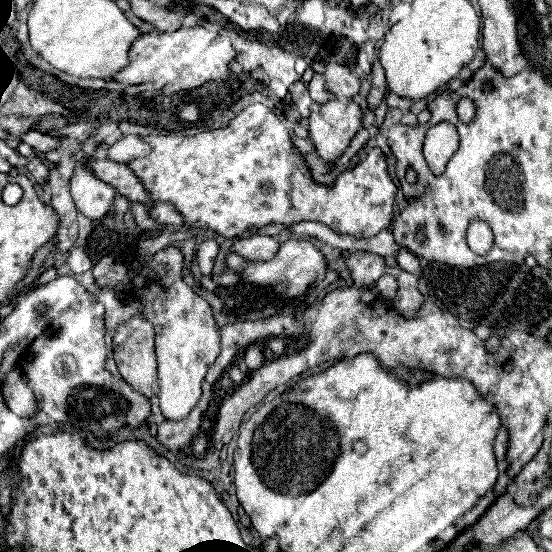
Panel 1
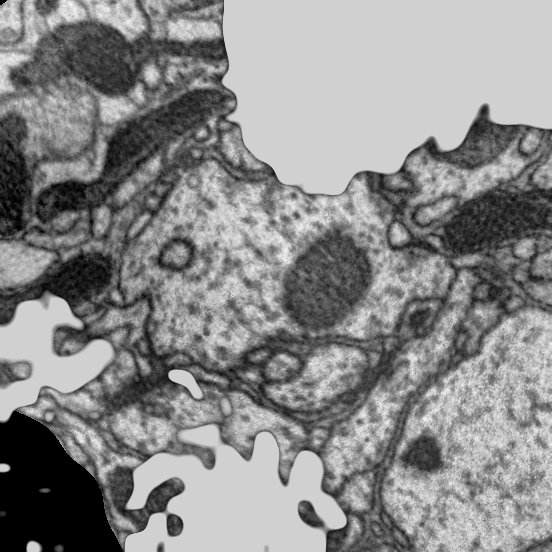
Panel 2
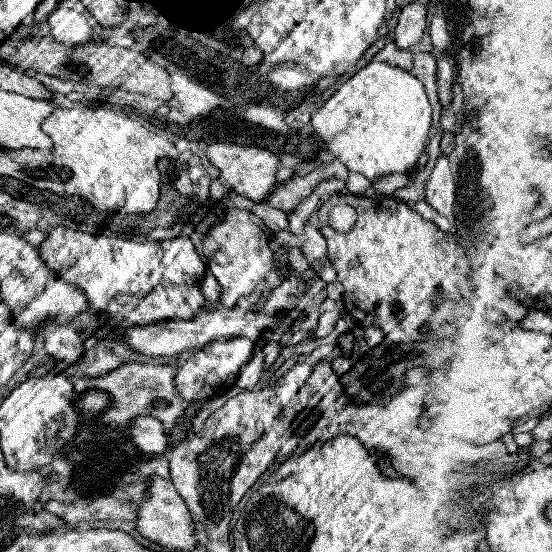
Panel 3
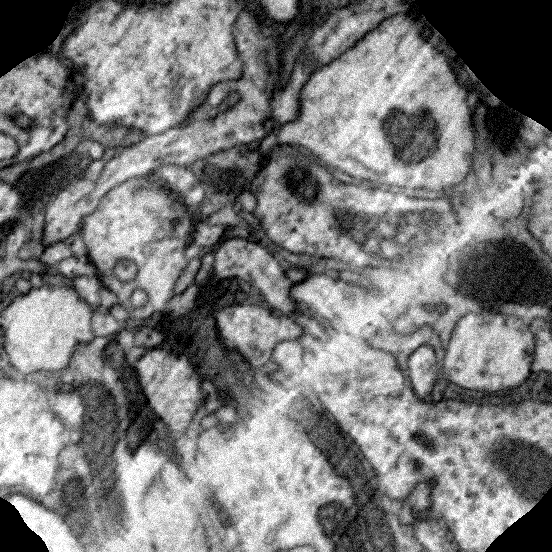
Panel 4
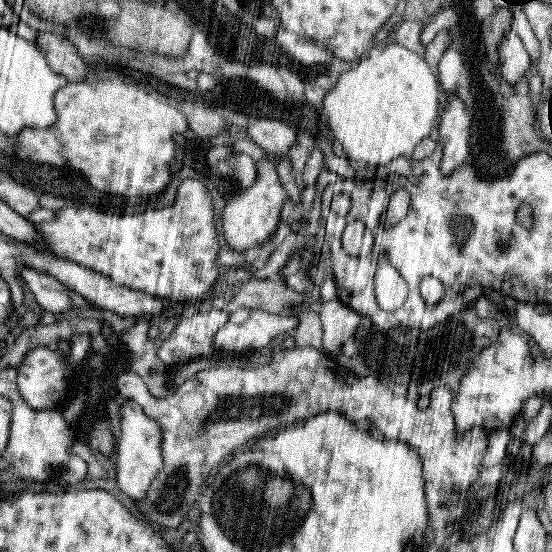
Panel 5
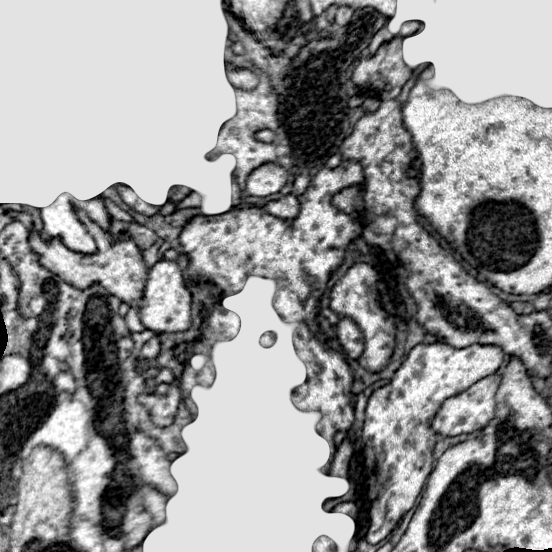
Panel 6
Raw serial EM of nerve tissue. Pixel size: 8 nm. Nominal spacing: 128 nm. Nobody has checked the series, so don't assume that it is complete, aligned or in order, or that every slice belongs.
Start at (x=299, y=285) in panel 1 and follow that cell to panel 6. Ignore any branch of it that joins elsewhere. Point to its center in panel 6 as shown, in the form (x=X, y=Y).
(x=364, y=295)

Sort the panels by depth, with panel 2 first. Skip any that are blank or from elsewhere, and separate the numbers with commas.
2, 6, 1, 5, 3, 4

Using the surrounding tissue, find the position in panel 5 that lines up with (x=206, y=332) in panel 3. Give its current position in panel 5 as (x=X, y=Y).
(x=190, y=304)

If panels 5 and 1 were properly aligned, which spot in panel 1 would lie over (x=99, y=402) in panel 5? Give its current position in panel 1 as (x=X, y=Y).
(x=141, y=329)

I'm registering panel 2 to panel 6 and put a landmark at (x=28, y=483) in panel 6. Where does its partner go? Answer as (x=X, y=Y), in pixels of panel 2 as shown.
(x=59, y=100)

